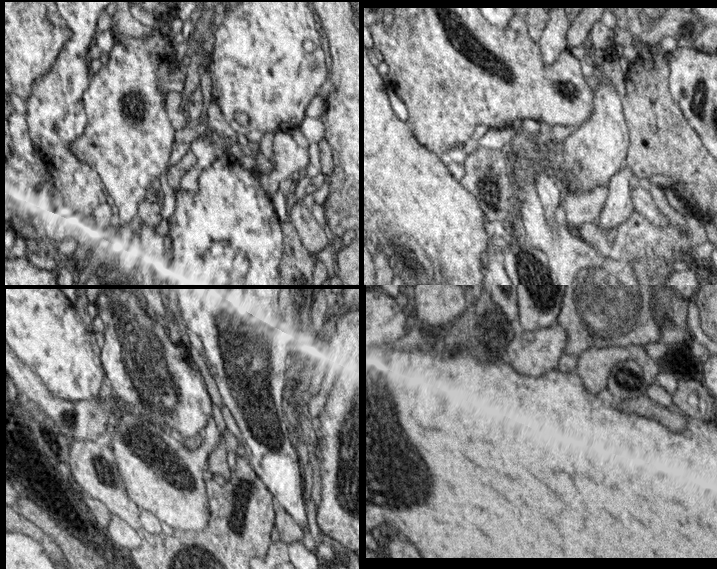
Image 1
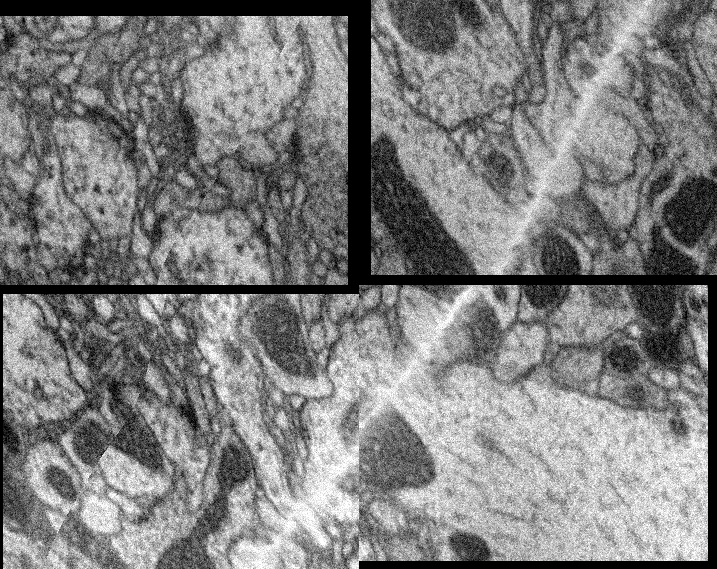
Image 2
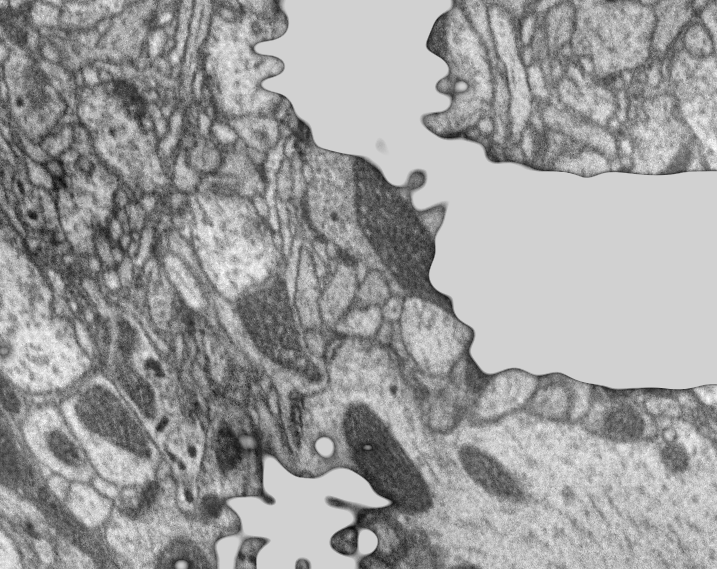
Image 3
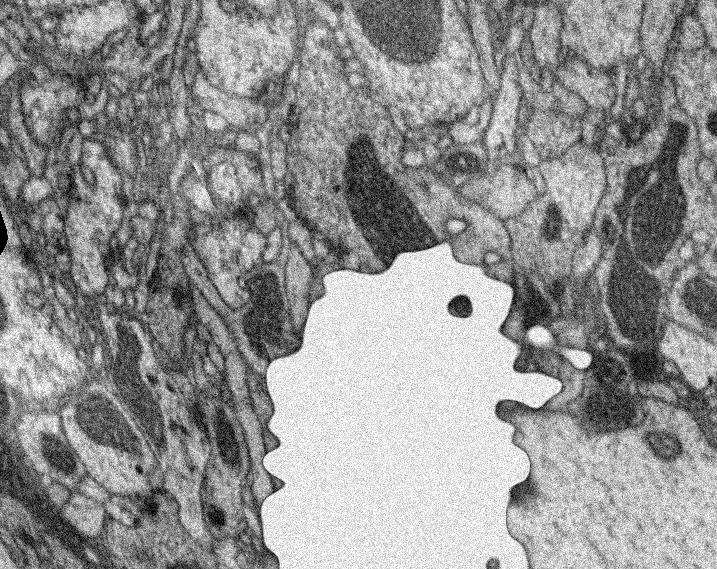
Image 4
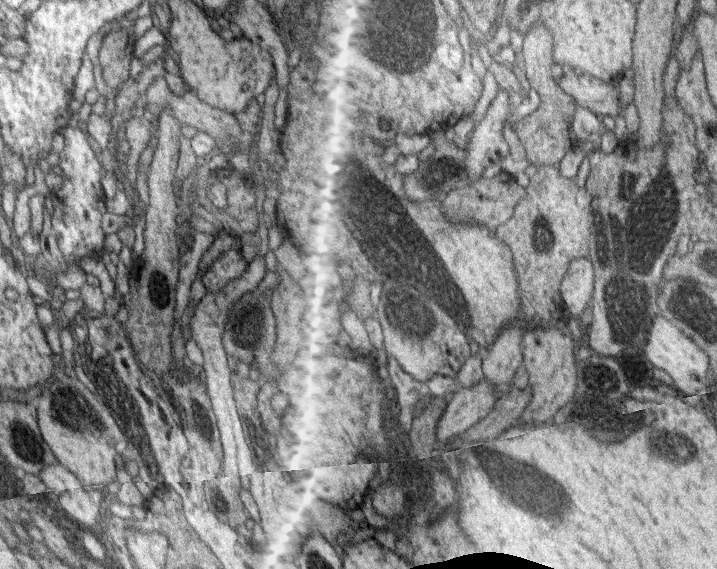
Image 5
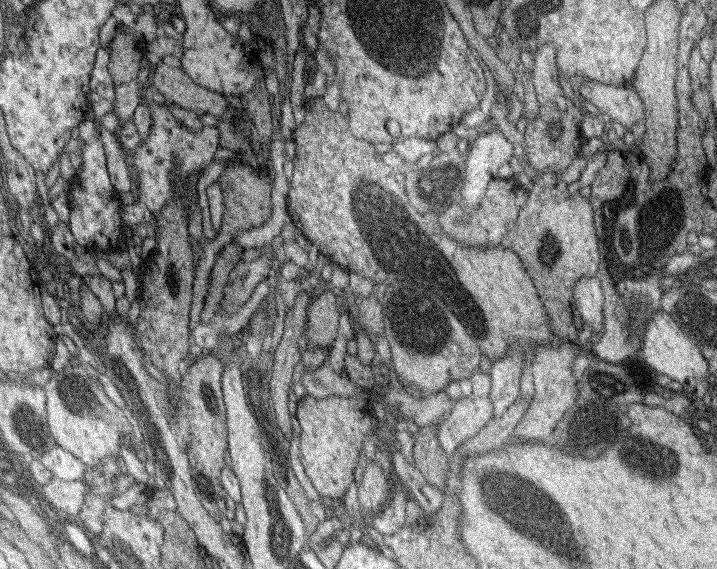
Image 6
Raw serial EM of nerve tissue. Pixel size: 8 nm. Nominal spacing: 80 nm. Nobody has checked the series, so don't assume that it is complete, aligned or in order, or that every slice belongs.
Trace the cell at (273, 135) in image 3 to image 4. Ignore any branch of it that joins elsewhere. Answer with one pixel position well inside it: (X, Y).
(250, 115)

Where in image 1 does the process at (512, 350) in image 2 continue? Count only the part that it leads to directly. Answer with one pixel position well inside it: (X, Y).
(533, 353)

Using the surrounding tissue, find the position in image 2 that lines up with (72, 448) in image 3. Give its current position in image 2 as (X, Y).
(62, 478)

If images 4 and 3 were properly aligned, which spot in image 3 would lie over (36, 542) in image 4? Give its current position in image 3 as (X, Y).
(31, 530)

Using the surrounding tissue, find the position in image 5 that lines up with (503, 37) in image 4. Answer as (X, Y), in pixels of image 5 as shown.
(498, 44)

